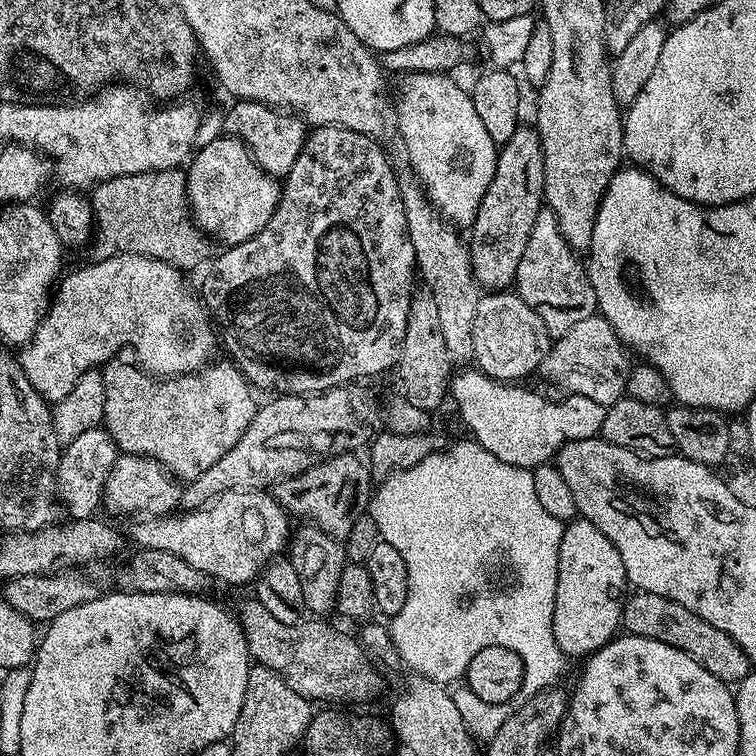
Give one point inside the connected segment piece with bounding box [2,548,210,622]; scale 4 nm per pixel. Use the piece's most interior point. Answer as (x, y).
(38, 597)

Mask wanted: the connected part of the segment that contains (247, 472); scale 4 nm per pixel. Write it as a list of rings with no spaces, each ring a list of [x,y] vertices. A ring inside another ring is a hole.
[[[353,382],[347,386],[328,388],[319,394],[276,394],[269,404],[256,409],[246,434],[206,474],[187,481],[180,499],[180,508],[191,510],[209,504],[215,496],[233,490],[268,490],[277,480],[310,470],[331,456],[355,453],[377,435],[382,424],[382,404],[367,388],[367,383]]]

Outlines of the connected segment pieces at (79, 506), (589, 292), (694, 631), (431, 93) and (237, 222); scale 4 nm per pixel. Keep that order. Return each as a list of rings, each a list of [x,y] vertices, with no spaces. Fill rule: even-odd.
[[[103,427],[91,428],[86,430],[86,434],[78,434],[78,438],[71,440],[61,451],[60,465],[56,471],[56,490],[59,503],[71,519],[86,520],[101,511],[106,478],[116,462],[117,455],[116,443]]]
[[[546,206],[541,207],[534,219],[526,250],[518,264],[514,291],[526,306],[530,306],[530,310],[534,310],[534,314],[538,314],[538,318],[542,318],[549,334],[570,330],[570,326],[586,322],[586,318],[597,311],[594,286],[590,286],[585,261],[570,247],[566,238],[562,238],[558,218],[554,218]]]
[[[639,590],[631,593],[621,610],[621,625],[629,635],[648,637],[682,650],[710,674],[730,686],[738,684],[752,670],[748,655],[734,642],[732,636],[718,630],[716,626],[711,626],[681,603],[662,598],[661,595]]]
[[[409,72],[399,77],[400,85],[394,88],[394,124],[400,131],[408,164],[433,208],[457,229],[467,229],[475,220],[483,195],[494,176],[498,145],[486,134],[474,102],[467,91],[464,92],[451,80],[451,75],[443,72]]]
[[[220,134],[217,140],[209,144],[201,143],[195,149],[194,155],[187,165],[186,175],[188,178],[188,208],[192,211],[192,221],[195,222],[200,231],[213,241],[221,240],[221,245],[231,246],[241,244],[266,226],[274,214],[274,210],[280,201],[281,181],[269,172],[263,172],[254,162],[254,158],[248,152],[248,147],[241,140],[227,134]]]

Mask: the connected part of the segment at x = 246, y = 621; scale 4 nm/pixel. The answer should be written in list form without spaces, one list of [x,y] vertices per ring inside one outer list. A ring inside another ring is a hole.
[[[255,598],[244,600],[238,608],[238,619],[248,647],[249,657],[255,663],[274,670],[284,679],[286,686],[298,694],[302,694],[308,701],[316,700],[372,700],[380,692],[380,676],[372,669],[373,661],[366,655],[363,647],[355,639],[335,632],[328,624],[323,624],[320,618],[303,618],[294,625],[278,622],[270,614],[262,602]]]

